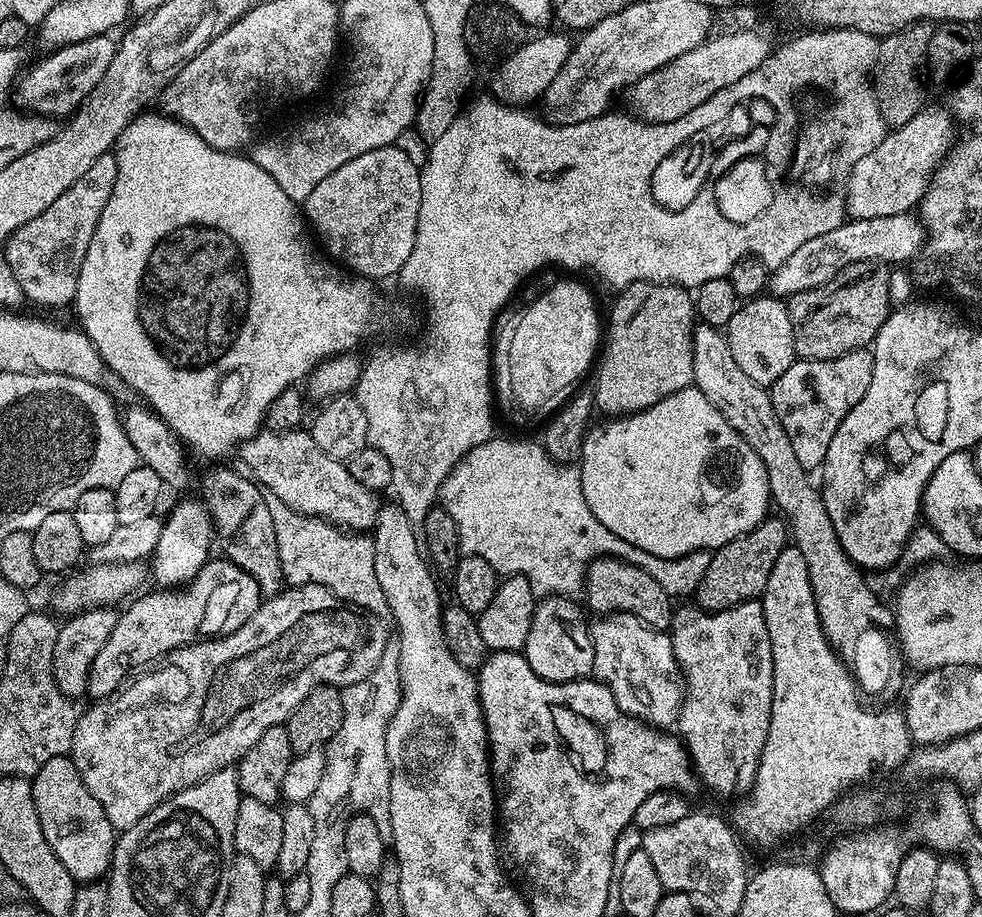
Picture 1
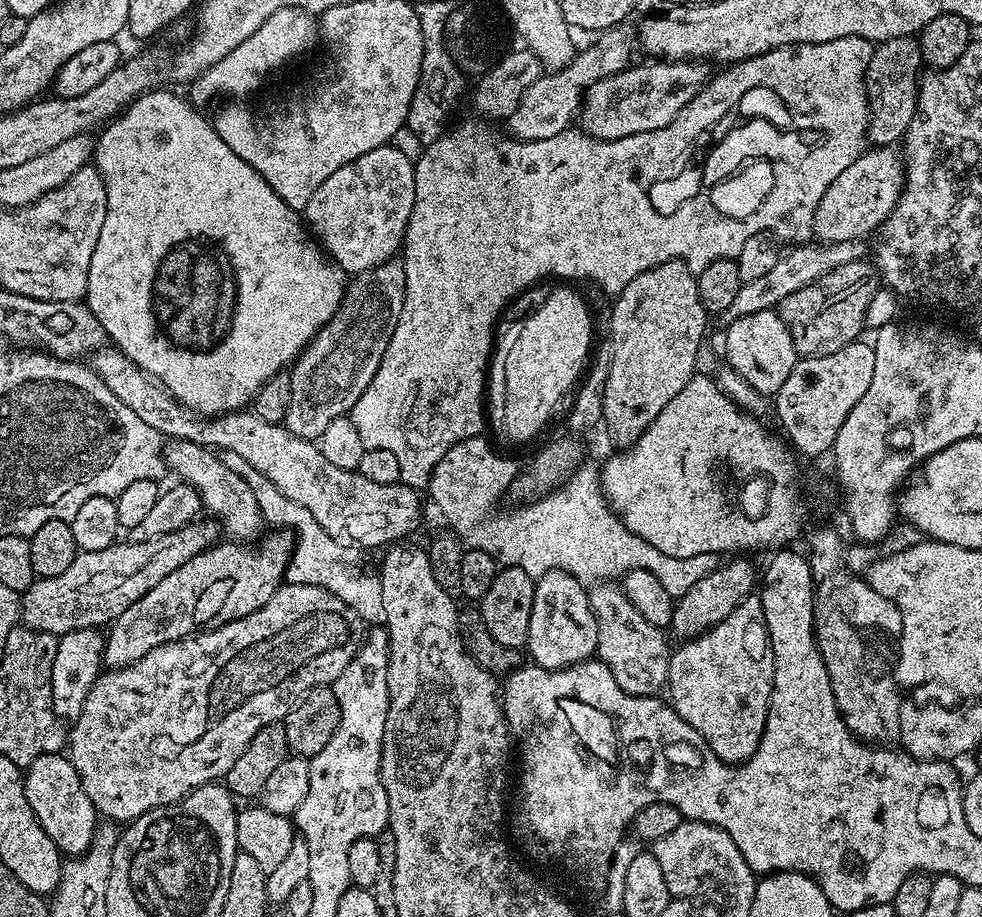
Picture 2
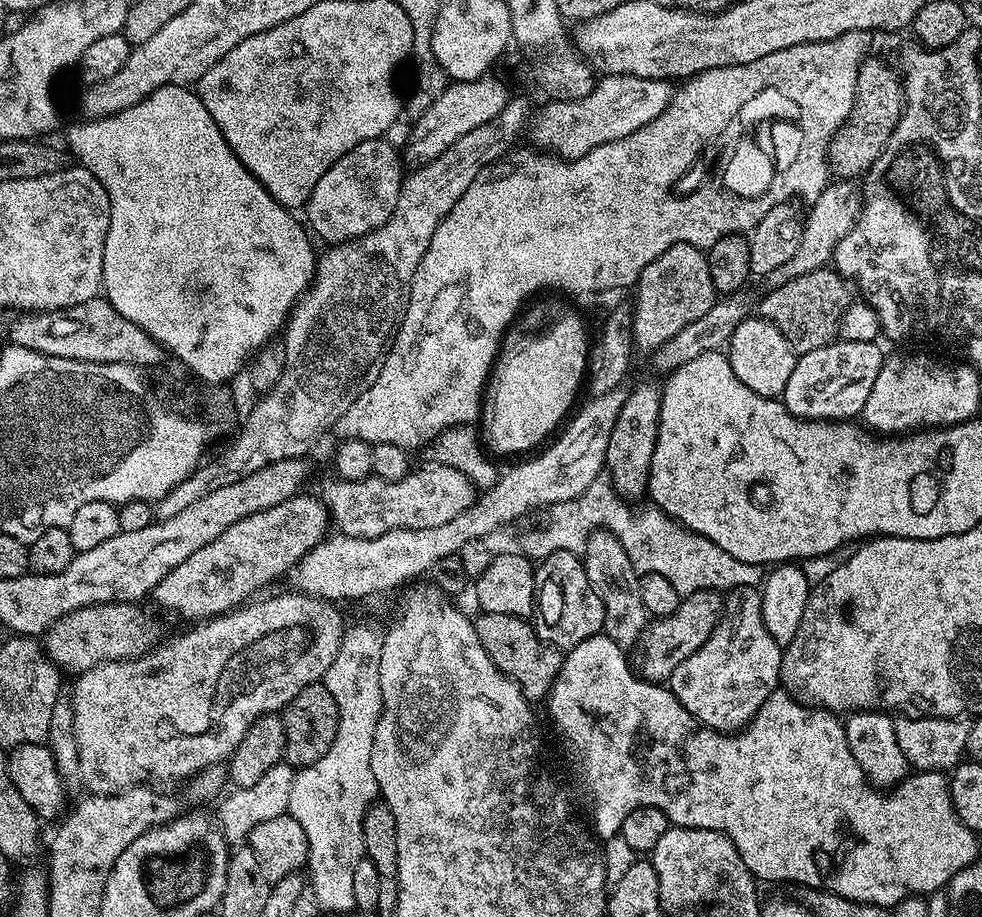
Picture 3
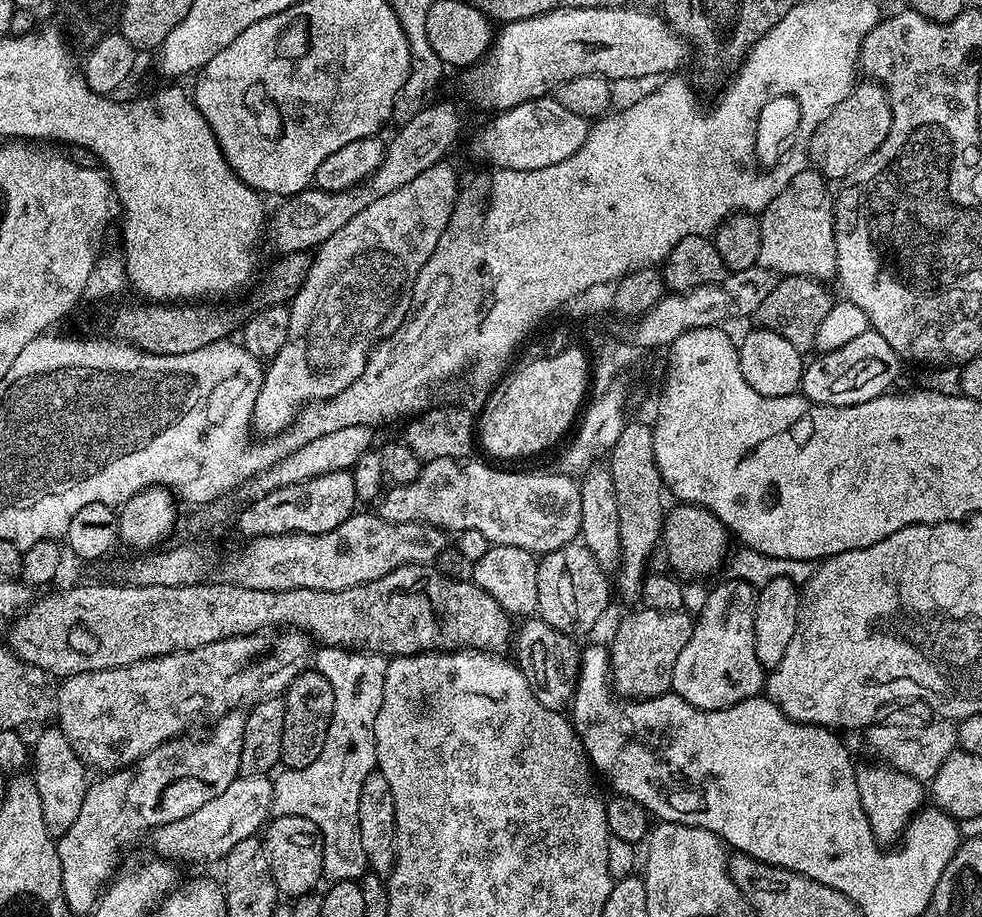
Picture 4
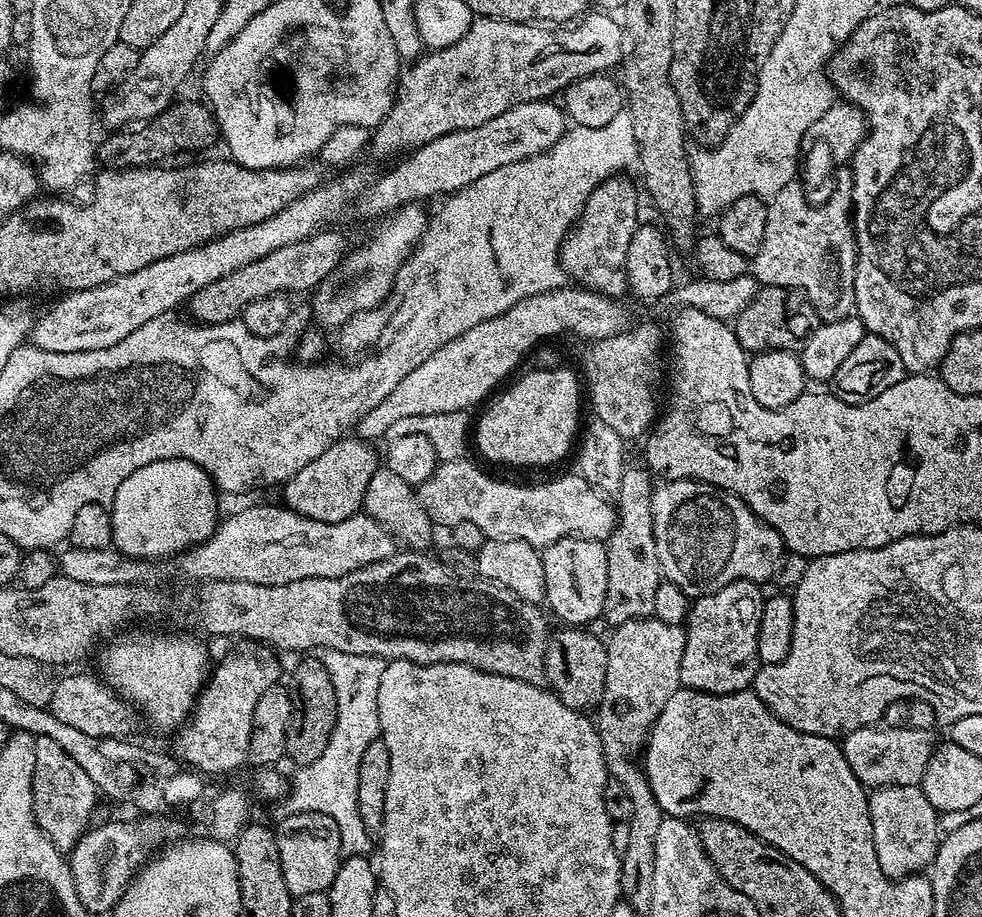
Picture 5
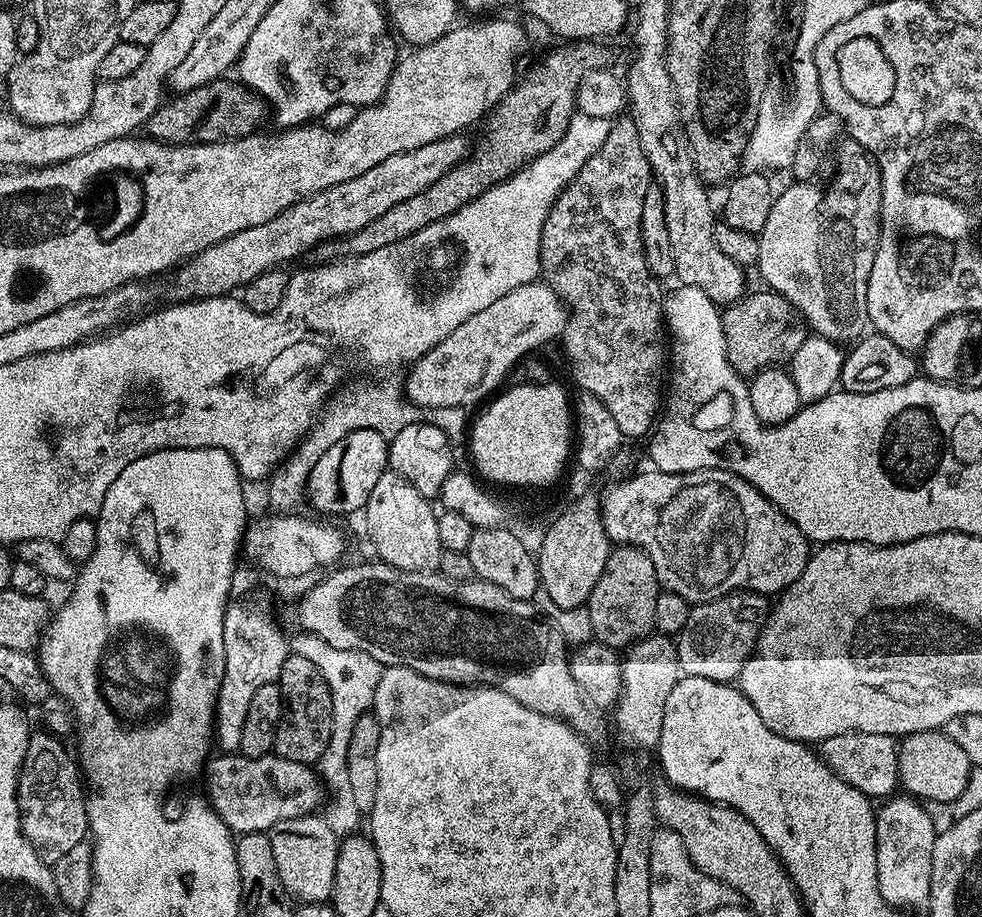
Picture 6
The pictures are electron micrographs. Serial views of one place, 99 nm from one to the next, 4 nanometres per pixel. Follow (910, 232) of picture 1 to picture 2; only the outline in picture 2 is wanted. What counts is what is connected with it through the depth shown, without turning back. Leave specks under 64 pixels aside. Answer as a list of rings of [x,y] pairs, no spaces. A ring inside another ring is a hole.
[[[851,240],[850,242],[834,242],[826,244],[823,242],[805,242],[799,246],[793,247],[789,256],[781,255],[774,262],[773,268],[768,273],[762,274],[759,278],[754,278],[754,282],[743,282],[734,302],[730,303],[729,308],[723,312],[722,316],[725,321],[731,322],[738,318],[746,318],[746,314],[758,314],[767,308],[775,309],[790,294],[802,290],[816,279],[822,278],[823,275],[830,274],[838,266],[844,266],[846,263],[863,261],[864,240]]]

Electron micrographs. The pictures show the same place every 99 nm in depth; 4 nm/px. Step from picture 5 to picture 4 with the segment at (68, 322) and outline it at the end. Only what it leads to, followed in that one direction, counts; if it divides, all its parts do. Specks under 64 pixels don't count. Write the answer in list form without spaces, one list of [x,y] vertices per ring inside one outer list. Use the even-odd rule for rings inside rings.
[[[432,104],[421,112],[416,112],[400,128],[400,133],[391,141],[387,141],[381,165],[375,173],[363,183],[341,192],[325,192],[312,186],[308,191],[297,196],[287,197],[276,213],[271,213],[266,224],[266,240],[276,244],[277,253],[308,252],[320,247],[334,230],[342,230],[358,210],[366,210],[370,202],[382,198],[386,194],[394,194],[398,186],[406,186],[406,182],[418,178],[422,170],[430,170],[430,166],[449,155],[452,143],[460,136],[460,112],[452,104]]]

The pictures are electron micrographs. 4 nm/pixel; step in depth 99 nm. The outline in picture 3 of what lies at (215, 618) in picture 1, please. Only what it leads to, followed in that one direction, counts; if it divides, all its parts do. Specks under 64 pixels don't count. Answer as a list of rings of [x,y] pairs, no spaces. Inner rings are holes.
[[[297,494],[286,502],[278,502],[278,506],[258,510],[258,514],[250,514],[222,530],[210,546],[202,546],[186,562],[174,566],[150,593],[151,599],[156,599],[158,607],[192,620],[188,622],[210,620],[249,603],[259,588],[274,583],[276,576],[287,577],[292,567],[329,535],[328,507],[319,495],[304,495]]]

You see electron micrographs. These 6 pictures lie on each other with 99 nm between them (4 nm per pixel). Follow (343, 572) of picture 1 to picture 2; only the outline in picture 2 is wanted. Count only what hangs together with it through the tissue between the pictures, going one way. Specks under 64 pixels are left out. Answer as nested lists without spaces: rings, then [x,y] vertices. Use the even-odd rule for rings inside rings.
[[[249,471],[246,479],[250,490],[254,490],[254,498],[258,498],[260,515],[267,523],[269,520],[272,526],[293,524],[296,527],[292,557],[288,559],[287,583],[309,584],[324,588],[342,602],[346,602],[346,606],[350,606],[350,610],[354,610],[354,614],[358,614],[365,625],[383,625],[386,610],[382,602],[382,582],[379,575],[375,571],[363,572],[355,564],[357,553],[330,538],[330,534],[326,534],[326,530],[322,530],[322,526],[314,522],[314,518],[305,508],[284,499],[284,495],[276,489],[274,482],[270,482],[270,478],[266,478],[260,472]]]

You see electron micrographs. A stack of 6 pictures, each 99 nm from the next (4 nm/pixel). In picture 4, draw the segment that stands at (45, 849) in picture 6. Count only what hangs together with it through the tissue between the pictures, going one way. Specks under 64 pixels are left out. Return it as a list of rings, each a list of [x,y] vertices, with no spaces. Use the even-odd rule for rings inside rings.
[[[52,726],[52,728],[46,729],[37,738],[36,744],[34,740],[34,768],[35,764],[36,772],[34,771],[34,779],[36,789],[38,790],[38,798],[42,798],[42,818],[46,822],[48,831],[52,833],[53,837],[59,838],[63,832],[70,830],[70,825],[74,823],[74,818],[78,818],[78,810],[82,810],[82,798],[86,798],[90,776],[84,773],[86,771],[84,761],[78,758],[74,746],[70,746],[66,734],[59,726]]]

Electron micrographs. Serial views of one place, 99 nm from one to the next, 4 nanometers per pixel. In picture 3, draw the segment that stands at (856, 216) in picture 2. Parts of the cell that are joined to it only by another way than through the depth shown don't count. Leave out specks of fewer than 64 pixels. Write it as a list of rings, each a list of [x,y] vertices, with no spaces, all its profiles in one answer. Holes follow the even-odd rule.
[[[844,178],[837,179],[822,190],[818,199],[811,201],[809,208],[812,209],[806,212],[804,230],[802,238],[798,242],[798,250],[794,250],[790,262],[778,266],[778,270],[770,270],[770,274],[766,278],[768,288],[777,288],[802,274],[823,268],[835,257],[838,242],[842,238],[846,238],[846,234],[850,234],[854,222],[860,216],[862,192],[857,185],[855,188],[852,184],[855,183]]]

